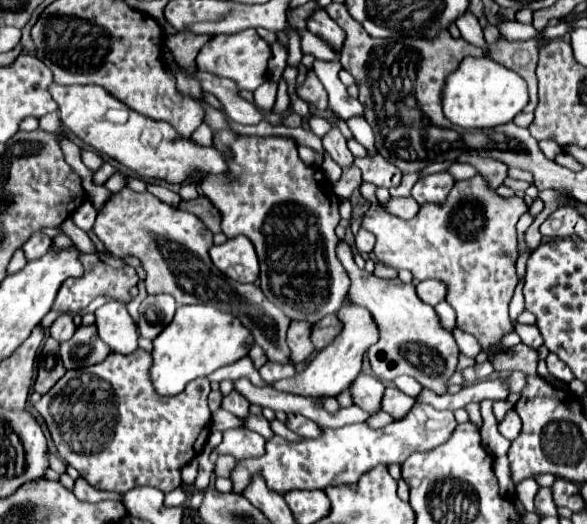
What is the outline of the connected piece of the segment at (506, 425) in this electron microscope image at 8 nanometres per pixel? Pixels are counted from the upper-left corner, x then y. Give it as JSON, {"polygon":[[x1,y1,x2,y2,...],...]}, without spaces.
{"polygon":[[509,410,509,412,505,414,503,422,499,424,499,432,501,432,505,438,509,438,509,440,515,440,515,438,519,436,519,432,521,432,521,418,517,416,515,410]]}

